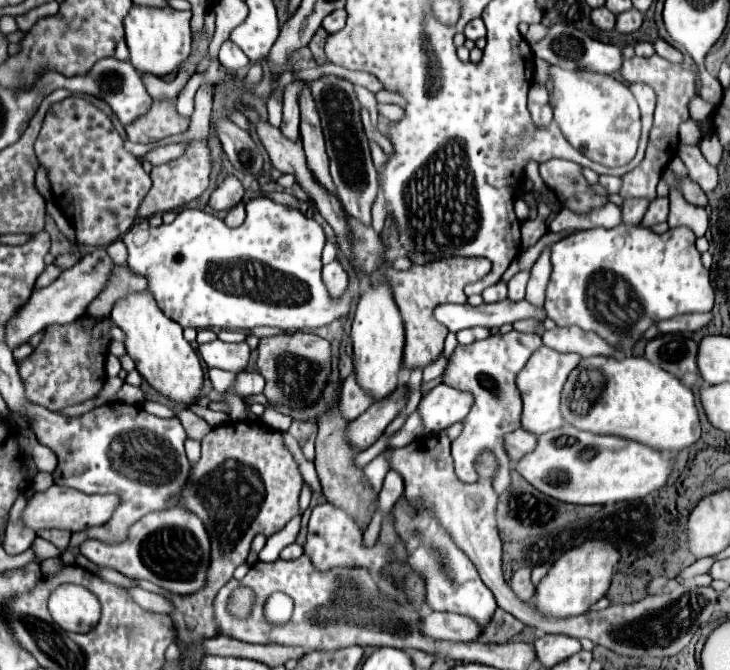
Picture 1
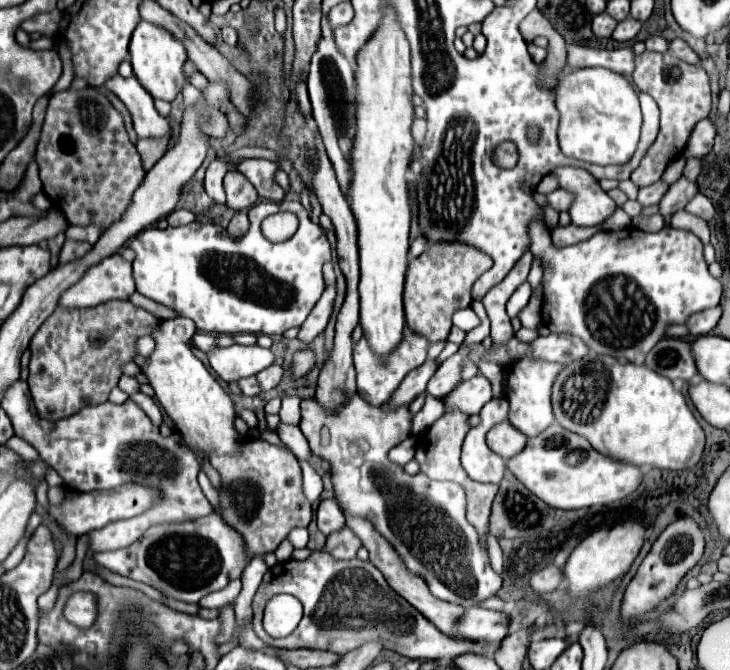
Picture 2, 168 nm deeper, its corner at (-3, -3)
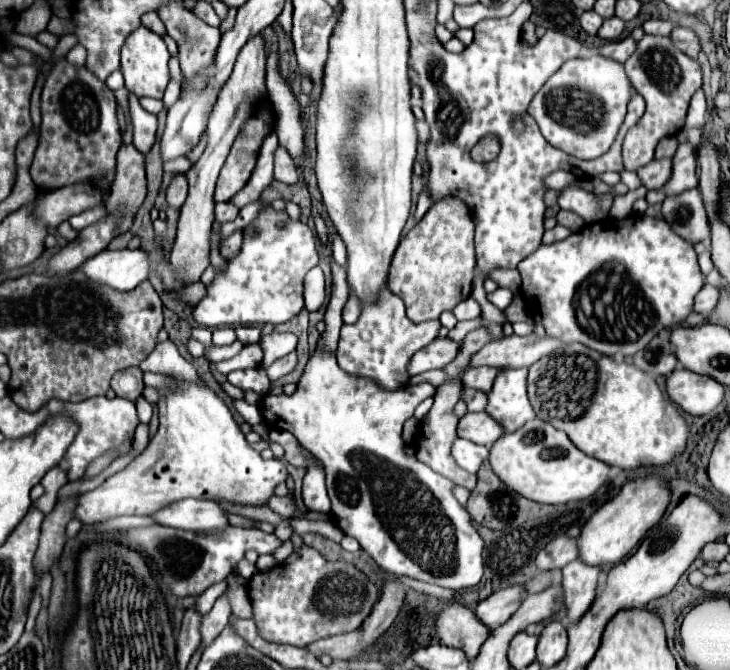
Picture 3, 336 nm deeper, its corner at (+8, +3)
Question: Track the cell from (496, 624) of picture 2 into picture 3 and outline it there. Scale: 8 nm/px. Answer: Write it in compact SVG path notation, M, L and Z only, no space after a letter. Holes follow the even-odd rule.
M510 586L510 588L498 590L486 600L482 600L476 606L474 614L488 628L500 626L516 612L516 606L520 606L522 602L522 594L524 594L522 586Z

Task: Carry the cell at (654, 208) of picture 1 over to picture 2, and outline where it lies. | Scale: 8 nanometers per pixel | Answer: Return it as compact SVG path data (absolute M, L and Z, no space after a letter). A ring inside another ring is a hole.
M679 178L675 184L671 184L669 192L663 196L661 200L661 214L663 216L669 216L669 214L675 214L679 210L685 208L685 204L695 196L699 194L699 186L697 182L691 182L687 178Z

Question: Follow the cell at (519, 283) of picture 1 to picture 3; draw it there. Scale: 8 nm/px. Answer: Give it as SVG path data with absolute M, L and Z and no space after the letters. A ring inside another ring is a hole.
M498 288L496 292L488 294L488 300L490 300L498 310L504 310L506 306L510 306L512 298L514 298L514 294L512 294L512 290L508 290L508 288Z

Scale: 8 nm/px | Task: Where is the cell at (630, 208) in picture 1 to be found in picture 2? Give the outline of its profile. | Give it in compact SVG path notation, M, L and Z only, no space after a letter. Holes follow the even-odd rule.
M659 180L659 182L655 182L655 184L647 186L647 188L641 188L641 190L639 190L639 198L637 198L637 202L641 202L643 206L659 204L659 200L661 200L663 194L667 192L667 188L669 188L669 184L665 184L663 180Z

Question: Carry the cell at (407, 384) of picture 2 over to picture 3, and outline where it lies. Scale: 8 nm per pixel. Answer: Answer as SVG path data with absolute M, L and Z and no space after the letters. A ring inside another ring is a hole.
M436 338L412 356L412 360L408 364L408 374L416 376L416 374L422 374L428 370L444 368L448 362L452 362L452 358L456 356L456 350L458 350L456 342L452 342L448 338Z

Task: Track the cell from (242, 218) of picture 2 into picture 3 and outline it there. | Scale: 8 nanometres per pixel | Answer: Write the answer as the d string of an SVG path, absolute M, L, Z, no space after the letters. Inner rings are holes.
M236 228L226 240L222 240L220 244L220 254L228 260L228 258L234 258L240 250L240 242L242 242L242 228Z

